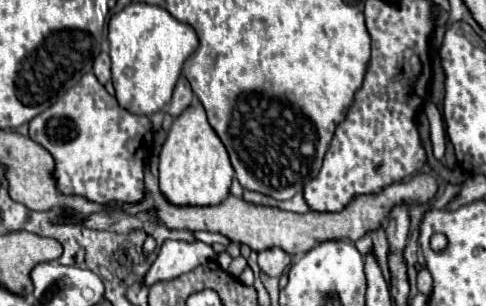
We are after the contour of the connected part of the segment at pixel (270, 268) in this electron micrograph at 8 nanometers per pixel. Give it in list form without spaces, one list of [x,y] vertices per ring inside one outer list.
[[[278,247],[258,253],[258,265],[260,265],[262,273],[266,273],[270,277],[280,277],[290,267],[290,263],[292,263],[292,257]]]

